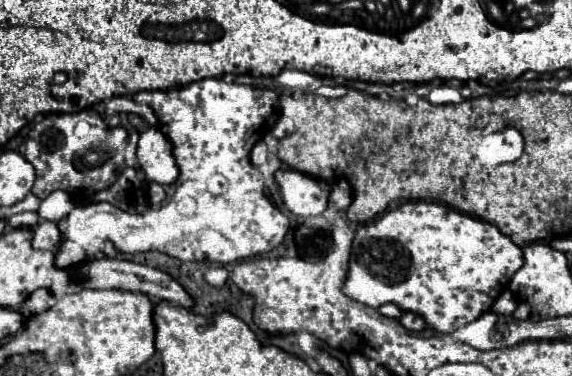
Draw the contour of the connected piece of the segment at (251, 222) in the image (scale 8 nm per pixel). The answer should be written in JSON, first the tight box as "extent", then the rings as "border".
{"extent":[63,78,289,264],"border":[[[205,78],[175,90],[153,90],[153,92],[141,90],[133,98],[137,102],[145,102],[155,110],[159,118],[159,130],[173,144],[173,156],[179,166],[179,178],[175,180],[175,194],[167,204],[147,210],[143,214],[129,214],[109,202],[79,206],[67,216],[69,226],[63,238],[79,242],[89,258],[93,258],[103,248],[105,240],[111,240],[117,250],[127,254],[157,250],[173,258],[179,258],[183,262],[209,260],[221,264],[231,264],[255,258],[259,254],[267,254],[283,242],[289,230],[289,218],[279,208],[275,208],[271,200],[265,196],[263,174],[249,160],[249,150],[253,148],[253,144],[263,140],[263,136],[273,128],[275,120],[279,120],[281,116],[277,92],[236,82],[227,83],[221,78]]]}

